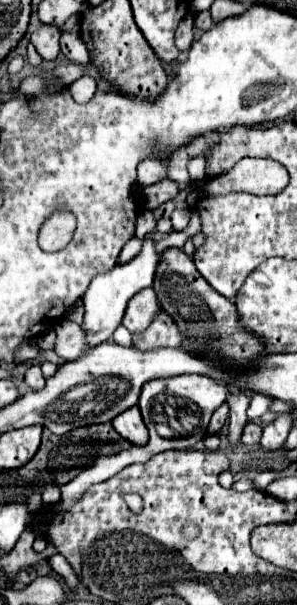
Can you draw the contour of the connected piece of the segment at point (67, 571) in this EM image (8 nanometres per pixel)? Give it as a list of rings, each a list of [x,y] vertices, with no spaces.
[[[54,555],[54,557],[50,557],[50,559],[48,559],[48,565],[50,565],[50,567],[52,567],[60,577],[64,577],[68,589],[74,589],[74,587],[76,587],[78,579],[72,577],[74,571],[72,571],[72,567],[66,563],[66,559],[64,559],[62,555]]]

